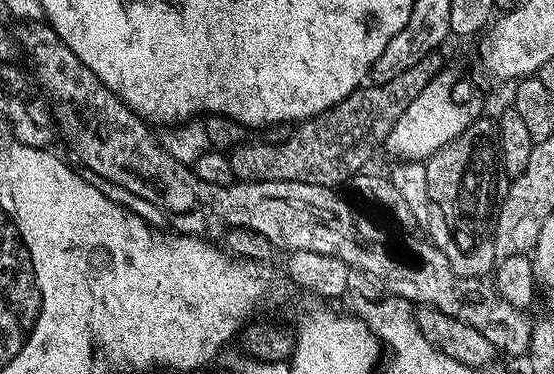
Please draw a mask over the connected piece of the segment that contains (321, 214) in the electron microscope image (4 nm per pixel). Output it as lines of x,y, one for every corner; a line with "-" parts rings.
39,21
34,25
23,25
19,33
17,31
17,42
22,54
31,58
35,66
34,82
43,95
49,100
51,114
54,116
54,126
63,133
63,139
71,146
71,151
92,171
111,183
116,183
123,191
144,199
147,203
156,203
165,214
171,218
171,223
180,235
196,235
199,239
208,241
218,240
231,228
243,228
253,234
267,238
272,248
284,247
287,253
292,251
312,251
313,253
325,253
329,257
337,257
350,267
352,272
364,275
372,279
379,287
384,287
386,294
396,295
397,298
405,298
414,305
424,307
436,307
441,313
449,313
449,317
457,317
457,321
469,324
477,329
486,339
500,352
508,351
511,355
519,355
528,350
531,345
530,318
526,319
524,312
518,307
509,305
498,293
489,292
483,288
482,278
471,278
469,276
458,276
450,268
449,261
443,252
442,246
434,247
431,243
415,243
411,251
404,255
398,255
391,248
391,243
383,239
383,231
371,219
366,219
359,211
354,211
341,196
330,187
321,185
309,185
301,181
257,181
256,183
245,183
232,181
226,187
213,185
209,181
201,181
195,176
194,170
188,164
178,163
159,143
153,134
152,128
144,120
140,119
134,111
126,107
102,81
95,76
93,69
85,65
59,39
55,32
46,22

